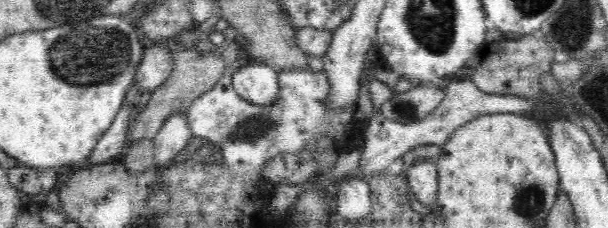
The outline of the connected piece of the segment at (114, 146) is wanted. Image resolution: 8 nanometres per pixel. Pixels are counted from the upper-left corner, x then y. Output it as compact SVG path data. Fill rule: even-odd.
M124 104L118 110L110 129L98 140L85 163L89 165L108 163L116 159L118 155L122 155L122 151L128 147L130 117L132 117L132 109L130 105Z

